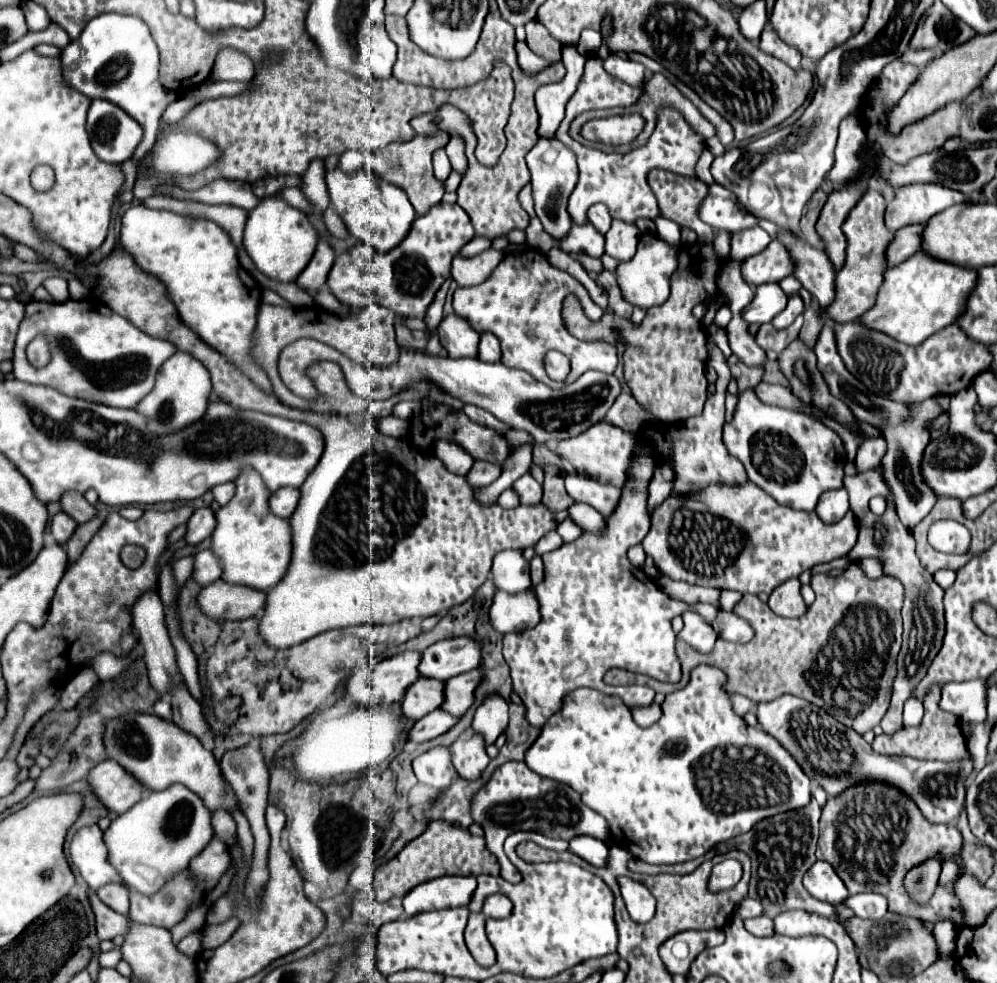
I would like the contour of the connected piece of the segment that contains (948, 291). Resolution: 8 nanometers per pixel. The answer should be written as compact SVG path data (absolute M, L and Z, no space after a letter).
M916 252L898 266L886 272L886 280L878 292L874 308L870 308L856 322L880 330L904 344L916 346L938 330L954 324L962 316L968 296L976 288L978 270L942 262L928 252Z

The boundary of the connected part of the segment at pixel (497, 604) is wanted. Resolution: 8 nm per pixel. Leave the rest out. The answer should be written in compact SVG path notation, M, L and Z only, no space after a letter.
M500 590L496 592L490 608L490 622L498 632L506 634L534 628L538 620L540 620L540 604L536 600L534 590L518 592L516 596Z

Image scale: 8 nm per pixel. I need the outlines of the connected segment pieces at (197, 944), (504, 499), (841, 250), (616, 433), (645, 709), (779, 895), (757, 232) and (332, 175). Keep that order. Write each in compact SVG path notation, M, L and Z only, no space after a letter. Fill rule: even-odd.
M202 930L186 934L186 936L180 940L180 944L178 944L178 950L180 950L182 954L188 954L190 958L198 956L198 954L202 952Z
M506 488L506 490L500 494L498 502L500 502L504 508L514 508L514 506L520 504L520 498L518 498L518 494L516 494L514 488Z
M860 178L860 182L848 184L846 188L834 192L828 198L828 202L820 214L820 220L816 224L816 230L826 244L826 254L832 260L832 264L836 266L836 270L840 270L844 266L844 256L846 256L846 236L842 232L842 224L844 224L848 212L858 204L858 200L866 188L868 188L868 180Z
M594 424L592 428L588 428L580 436L574 436L574 438L560 442L556 452L558 452L558 456L570 460L570 464L574 466L576 472L582 472L582 474L592 476L600 482L614 484L614 486L622 488L634 446L638 444L638 438L642 438L642 436L634 434L634 432L622 432L620 428L614 428L610 424Z
M654 702L650 706L638 706L638 708L632 708L632 716L634 716L634 722L638 726L652 726L660 716L662 716L662 710L660 706Z
M812 800L804 808L784 812L784 814L778 814L772 818L774 818L774 822L762 820L750 832L746 832L734 840L728 840L724 844L728 848L738 848L738 850L746 852L752 860L752 882L750 882L748 898L760 900L768 918L776 918L780 912L792 910L792 908L802 908L802 910L810 910L810 912L818 912L818 914L820 914L820 908L832 908L830 904L824 904L824 902L808 896L808 892L804 892L804 888L802 888L804 872L808 872L808 868L816 862L814 852L816 852L816 842L818 842L818 820L820 820L818 802ZM782 818L794 818L794 820L800 820L802 824L806 822L806 826L810 826L810 834L806 834L806 844L804 844L802 836L792 834L792 830L788 826L778 822Z
M750 228L750 230L744 230L744 232L738 232L734 234L732 238L732 258L734 260L746 260L748 256L754 256L758 252L762 252L768 244L770 244L770 236L766 230L762 228Z
M340 168L326 172L326 186L332 200L332 206L338 210L342 220L346 222L350 234L356 238L368 242L378 252L388 252L402 242L412 226L412 220L416 218L416 212L406 196L406 192L394 184L388 184L384 180L372 180L364 170L358 170L354 174L342 172Z

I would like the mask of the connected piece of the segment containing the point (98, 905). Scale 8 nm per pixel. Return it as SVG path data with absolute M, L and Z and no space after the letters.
M90 892L90 902L92 902L92 910L96 914L96 930L98 930L100 940L114 940L116 936L128 934L128 928L132 926L128 916L122 916L118 912L110 910L104 902L100 902L96 892Z

